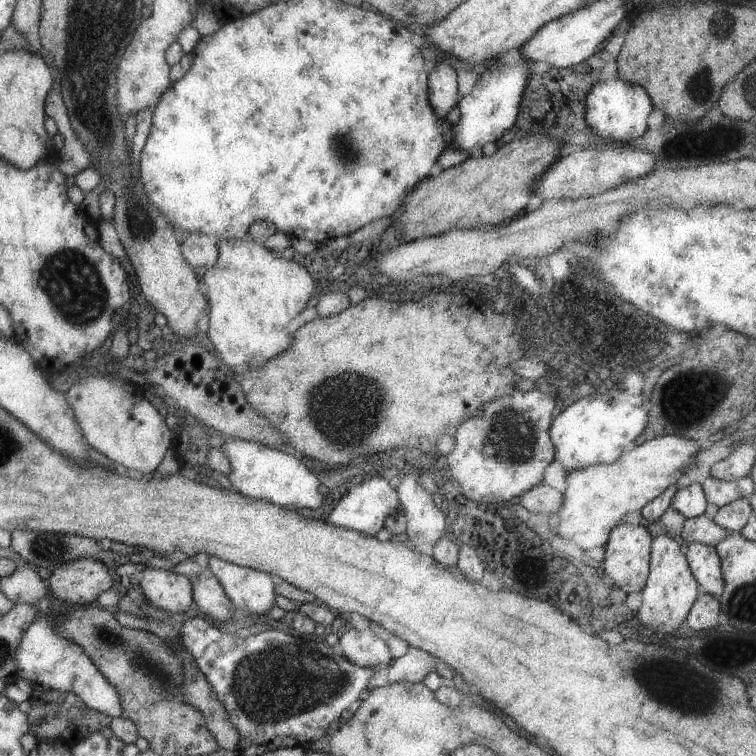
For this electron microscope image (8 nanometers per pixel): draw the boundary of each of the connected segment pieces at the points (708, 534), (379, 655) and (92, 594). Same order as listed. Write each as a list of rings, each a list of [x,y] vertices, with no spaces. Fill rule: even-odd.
[[[704,515],[686,518],[680,536],[688,544],[703,543],[714,547],[728,535],[727,530]]]
[[[351,626],[338,638],[338,643],[342,655],[351,664],[361,668],[375,668],[392,662],[385,641],[377,637],[369,627],[357,630]]]
[[[77,558],[73,562],[59,564],[49,576],[48,582],[54,598],[58,598],[61,603],[73,607],[87,607],[88,604],[97,600],[101,592],[111,589],[112,575],[99,560]]]

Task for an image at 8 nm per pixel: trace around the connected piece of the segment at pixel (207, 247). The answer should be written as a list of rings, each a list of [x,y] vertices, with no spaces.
[[[191,232],[184,237],[185,240],[181,242],[179,248],[185,262],[193,268],[211,268],[211,265],[215,264],[215,260],[217,260],[217,240],[200,232],[197,234]]]

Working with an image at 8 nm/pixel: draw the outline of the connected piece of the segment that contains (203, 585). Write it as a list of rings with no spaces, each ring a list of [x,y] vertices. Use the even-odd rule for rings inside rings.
[[[183,560],[183,562],[175,564],[171,572],[185,576],[190,582],[192,601],[195,602],[195,606],[200,612],[213,617],[212,619],[230,621],[225,608],[231,602],[221,588],[221,584],[209,572],[208,566],[200,566],[195,560]]]

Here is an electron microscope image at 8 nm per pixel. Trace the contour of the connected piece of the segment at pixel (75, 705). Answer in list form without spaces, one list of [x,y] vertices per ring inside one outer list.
[[[32,686],[30,698],[30,708],[26,712],[29,717],[30,728],[28,729],[39,742],[51,741],[65,743],[68,747],[71,747],[71,742],[79,742],[83,740],[89,732],[101,731],[104,727],[107,727],[111,718],[87,708],[75,694],[71,692],[57,692],[57,690],[45,690],[41,692],[39,686]]]

